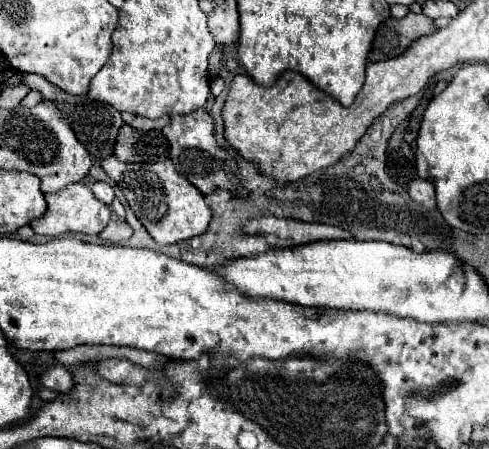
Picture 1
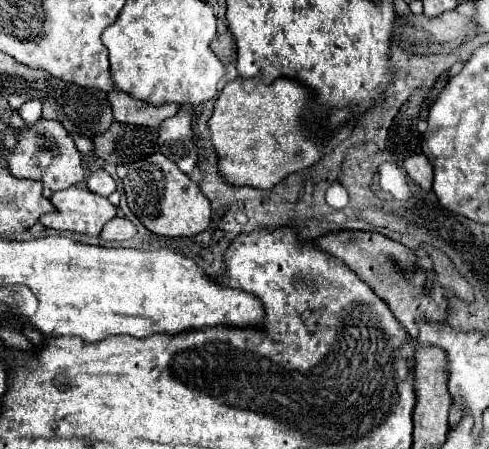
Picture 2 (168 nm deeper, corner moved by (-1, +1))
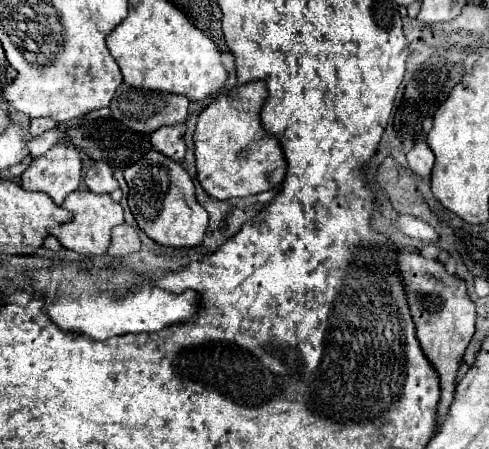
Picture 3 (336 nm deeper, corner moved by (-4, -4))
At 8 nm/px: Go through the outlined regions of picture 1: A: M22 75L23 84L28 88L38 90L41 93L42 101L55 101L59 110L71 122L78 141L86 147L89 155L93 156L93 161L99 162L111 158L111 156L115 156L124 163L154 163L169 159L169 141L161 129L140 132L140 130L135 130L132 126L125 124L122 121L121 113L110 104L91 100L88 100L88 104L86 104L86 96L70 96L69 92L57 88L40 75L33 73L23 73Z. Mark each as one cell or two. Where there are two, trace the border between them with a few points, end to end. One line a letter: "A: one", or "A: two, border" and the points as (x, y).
A: two, border (124, 122), (119, 128), (115, 139), (113, 151), (115, 155)

